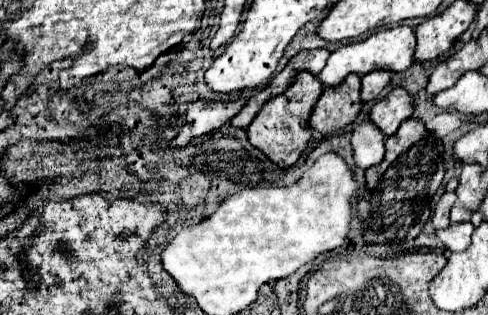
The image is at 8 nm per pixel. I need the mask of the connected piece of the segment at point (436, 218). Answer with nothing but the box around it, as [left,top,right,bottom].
[432,192,456,228]

